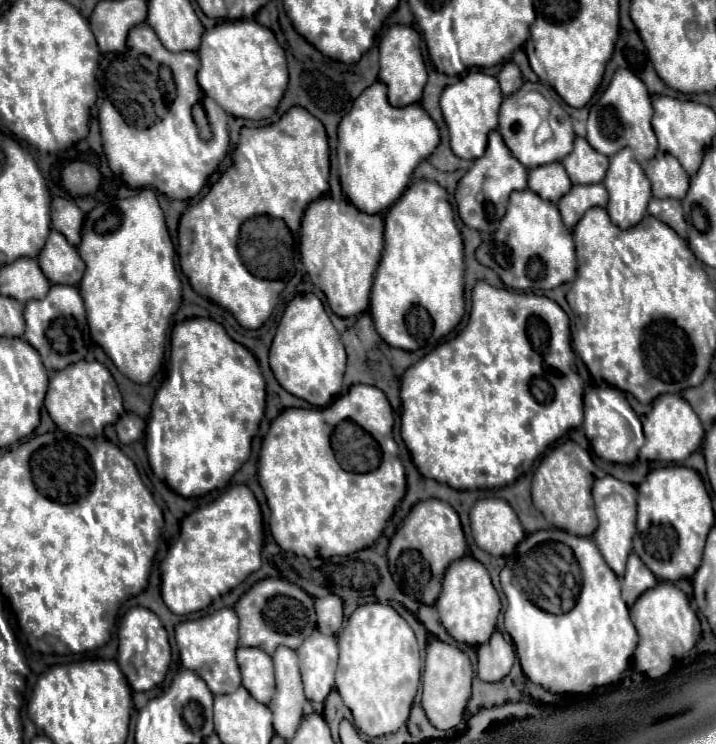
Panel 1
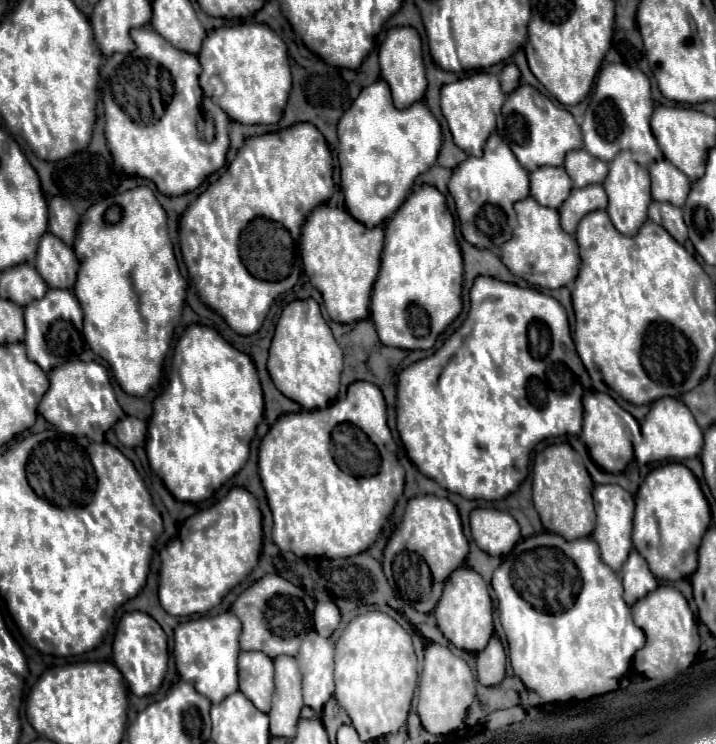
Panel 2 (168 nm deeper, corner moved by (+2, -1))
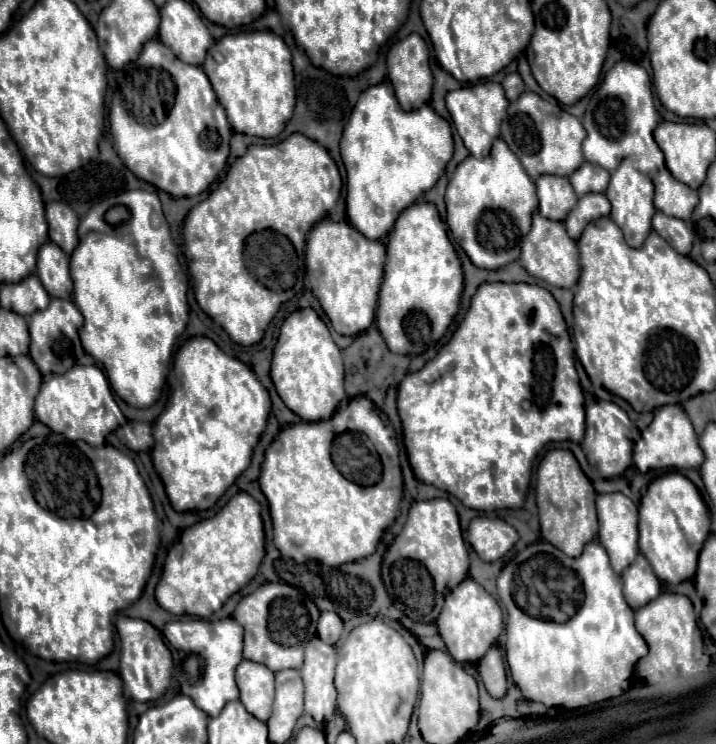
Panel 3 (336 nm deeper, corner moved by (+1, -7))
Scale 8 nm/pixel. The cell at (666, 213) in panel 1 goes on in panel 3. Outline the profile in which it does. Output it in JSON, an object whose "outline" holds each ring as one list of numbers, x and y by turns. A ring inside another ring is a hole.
{"outline":[[657,212,653,216,653,230,661,238,665,238,679,254,689,256,694,240,694,232,689,224,679,218,671,218,663,212]]}

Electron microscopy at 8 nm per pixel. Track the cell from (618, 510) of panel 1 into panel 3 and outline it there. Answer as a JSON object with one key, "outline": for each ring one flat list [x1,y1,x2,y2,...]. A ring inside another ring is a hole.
{"outline":[[621,492,597,496,599,542,605,546,611,568,621,574,637,556,637,506]]}

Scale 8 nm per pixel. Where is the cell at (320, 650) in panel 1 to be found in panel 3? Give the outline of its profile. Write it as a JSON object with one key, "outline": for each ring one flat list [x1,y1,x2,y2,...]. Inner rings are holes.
{"outline":[[311,638,305,646,305,664,301,678,305,684,305,714,321,726,335,714,337,690,333,686,337,654,335,648,325,644,321,638]]}

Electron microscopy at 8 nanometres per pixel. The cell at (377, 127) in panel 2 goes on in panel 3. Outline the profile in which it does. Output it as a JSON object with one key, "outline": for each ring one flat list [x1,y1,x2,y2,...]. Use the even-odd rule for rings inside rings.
{"outline":[[389,80,361,92,345,124,341,158,347,170,347,218,365,238,381,240,395,218,423,192,431,190,453,156,451,126,429,104,405,112]]}

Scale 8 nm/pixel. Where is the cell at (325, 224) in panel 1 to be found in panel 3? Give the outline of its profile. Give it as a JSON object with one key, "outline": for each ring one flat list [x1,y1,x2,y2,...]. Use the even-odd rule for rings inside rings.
{"outline":[[321,220,307,236,305,264,309,268,311,290,319,298,331,326,343,336,365,332,375,320,377,294,383,280,385,246,379,240,363,238,363,234,347,222]]}

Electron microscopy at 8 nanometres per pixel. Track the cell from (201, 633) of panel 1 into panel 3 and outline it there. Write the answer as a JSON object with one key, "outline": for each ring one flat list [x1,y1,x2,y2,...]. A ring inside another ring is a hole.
{"outline":[[233,618,223,620,175,620,165,624,163,636,169,644,185,654,197,654,199,664,181,664,181,692,207,714,217,716,223,706,239,698,239,688,235,686,235,668,243,660,243,626]]}

